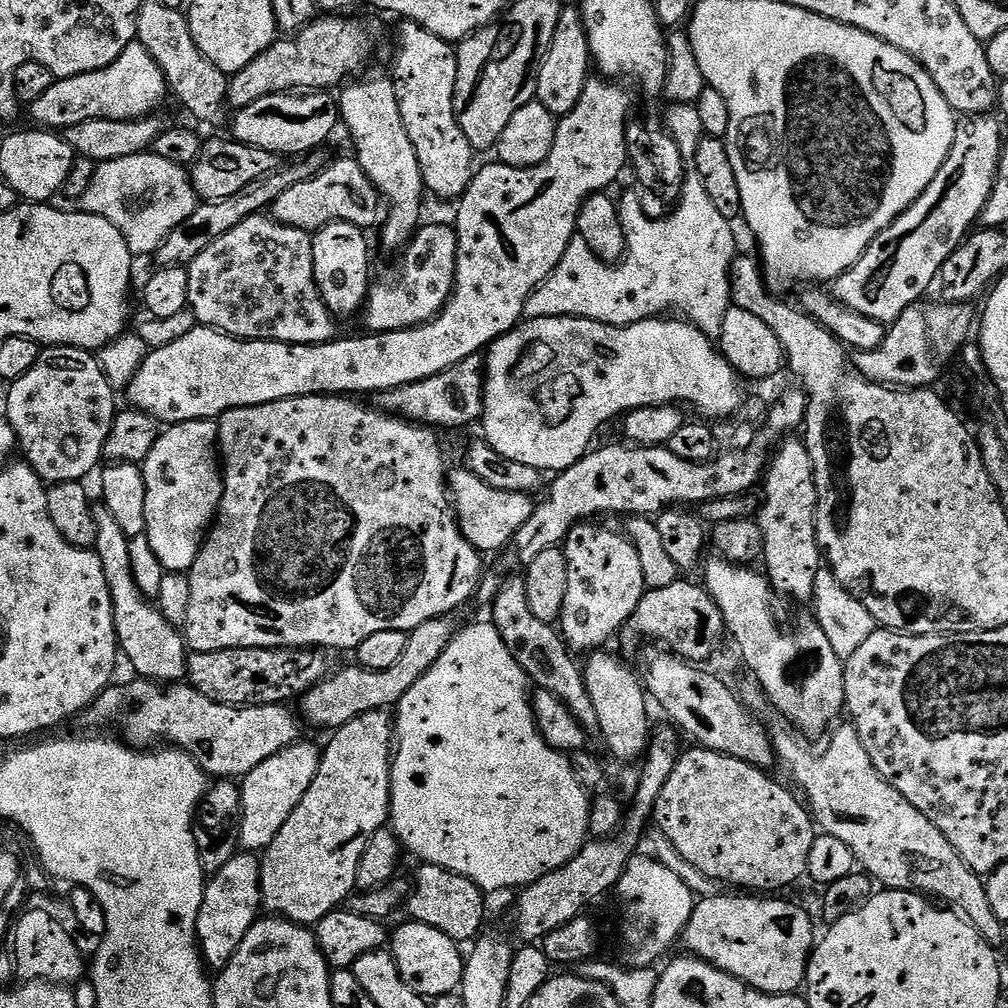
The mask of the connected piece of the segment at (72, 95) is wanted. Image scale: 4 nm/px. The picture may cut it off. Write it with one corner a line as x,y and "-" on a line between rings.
133,42
122,50
122,54
118,54
114,63
102,70
78,74
65,80
57,79
56,84
50,86
42,98
38,98
38,102
31,104
30,112
36,123
33,125
41,129
67,130
75,124
87,124
89,120
140,120
153,115
164,96
166,85
158,62
150,58
146,46

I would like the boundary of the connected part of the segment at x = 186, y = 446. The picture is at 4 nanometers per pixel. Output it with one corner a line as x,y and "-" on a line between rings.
215,419
174,424
161,431
158,442
154,442
154,450
150,450
143,462
146,478
146,535
154,554
158,554
165,573
187,573
191,570
200,553
200,546
206,539
206,533
220,511
224,497
224,478
222,460
218,455
219,438
220,430

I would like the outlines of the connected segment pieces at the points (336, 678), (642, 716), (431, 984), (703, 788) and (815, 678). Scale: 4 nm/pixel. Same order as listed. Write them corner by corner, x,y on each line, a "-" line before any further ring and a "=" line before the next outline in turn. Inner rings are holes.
440,616
437,620
422,622
422,626
408,633
406,650
402,658
398,658
398,662
390,666
390,670
341,667
333,676
328,676
305,696
299,697
299,715
316,728
335,730
346,726
346,722
354,722
354,718
367,712
395,709
406,690
410,690
410,686
414,686
414,682
418,682
418,678
422,678
422,674
426,674
426,670
430,670
430,666
434,666
438,658
442,658
446,646
450,646
458,631
458,624
454,621
452,616
=
597,650
587,657
588,661
583,661
582,671
586,690
590,690
590,698
594,701
594,710
598,714
599,735
604,736
604,744
620,760
636,760
648,751
648,741
650,739
650,727
648,728
648,704
649,697
642,683
641,677
636,676
619,660
616,656
611,656
608,650
=
407,923
390,936
390,951
406,986
425,998
456,992
462,982
466,959
465,953
460,953
461,945
442,934
442,930
434,930
434,926
=
692,746
689,752
688,749
681,751
674,774
670,774
666,786
662,786
662,794
658,794
654,824
657,824
658,832
678,850
678,854
706,879
716,879
724,886
733,884
736,890
779,893
776,892
779,888
788,888
807,877
810,846
814,846
818,828
811,811
801,803
797,793
787,792
768,775
765,769
756,768
733,756
=
723,558
715,559
703,565
702,583
716,599
718,610
722,610
724,627
730,633
730,640
736,643
745,666
791,727
809,738
820,736
824,731
827,733
828,716
845,711
844,661
830,646
822,626
808,615
793,628
780,628
780,620
776,617
778,596
767,575
760,573
759,576
751,567
730,564

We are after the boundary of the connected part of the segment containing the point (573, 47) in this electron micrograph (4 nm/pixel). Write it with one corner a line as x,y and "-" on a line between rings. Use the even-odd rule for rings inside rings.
565,7
554,30
554,42
550,42
550,50
536,79
536,100
546,106
552,116
559,118
570,114
570,110
578,106
578,98
582,98
582,90
590,78
588,67
591,69
593,64
590,42
586,38
586,26
580,16
579,7

